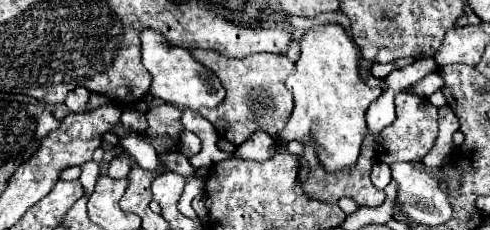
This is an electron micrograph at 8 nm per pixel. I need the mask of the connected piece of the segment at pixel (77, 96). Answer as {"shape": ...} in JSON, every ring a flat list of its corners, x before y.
{"shape":[[77,87,77,89,73,89,69,95,67,95,67,99,65,99,65,105,71,109,71,111,83,111,85,109,85,105,87,105,87,101,89,101,89,91,85,89,85,87]]}

